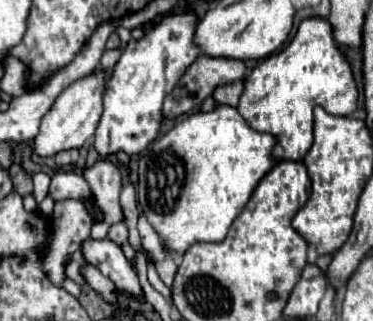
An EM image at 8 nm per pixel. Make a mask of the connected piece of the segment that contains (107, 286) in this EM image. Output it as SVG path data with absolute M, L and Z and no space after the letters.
M83 264L83 266L81 266L81 274L83 274L83 278L87 280L87 284L91 284L93 290L97 290L99 294L103 294L103 298L105 298L107 302L111 302L111 304L117 302L115 284L113 284L109 278L105 278L95 266Z

